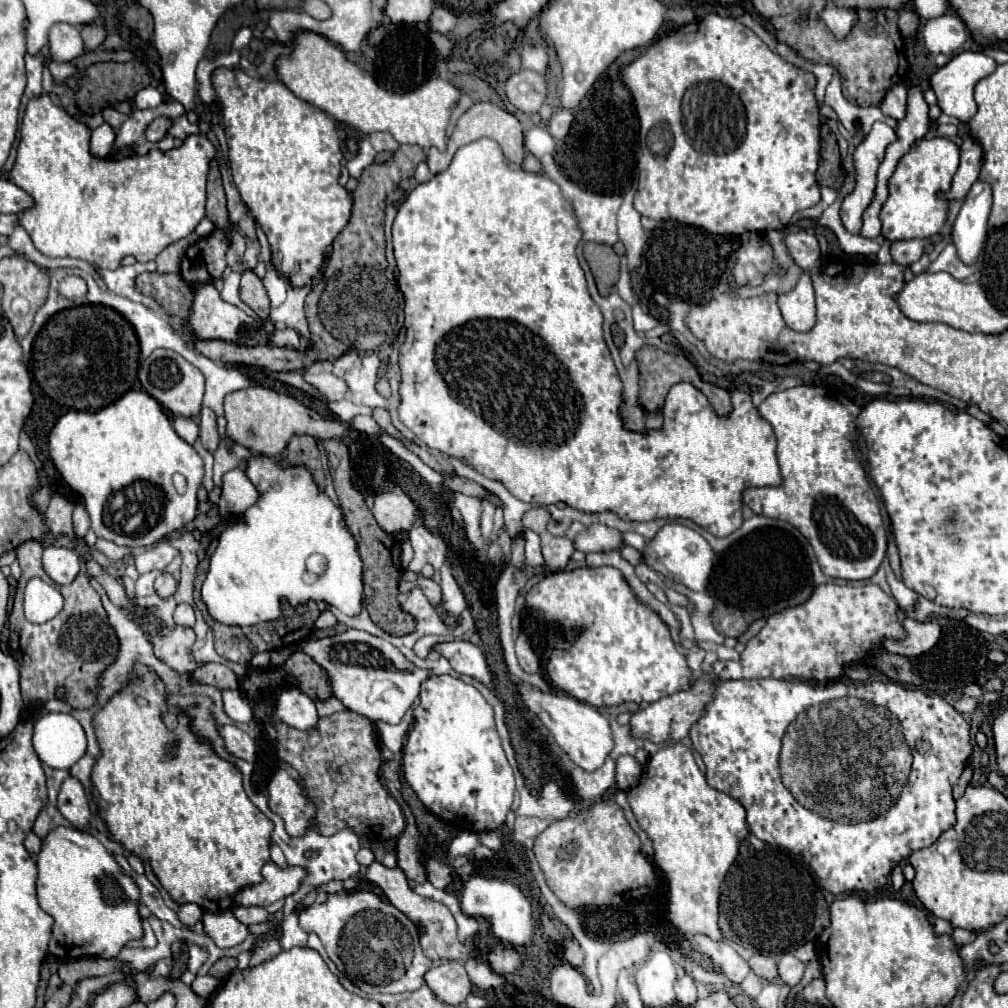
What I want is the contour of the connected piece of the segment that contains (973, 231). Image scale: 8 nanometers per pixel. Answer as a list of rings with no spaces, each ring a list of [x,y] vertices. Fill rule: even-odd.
[[[978,179],[968,191],[966,201],[952,225],[952,241],[958,249],[958,257],[968,265],[974,263],[982,253],[990,205],[992,205],[990,183]]]

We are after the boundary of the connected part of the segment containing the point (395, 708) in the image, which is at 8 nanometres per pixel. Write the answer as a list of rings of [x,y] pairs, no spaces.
[[[348,629],[346,633],[348,651],[342,649],[342,635],[324,637],[324,639],[308,639],[296,645],[296,651],[306,653],[316,661],[332,687],[332,695],[350,711],[368,717],[370,721],[386,721],[398,723],[402,715],[412,707],[414,699],[420,693],[422,681],[430,675],[426,669],[414,667],[390,641],[382,637],[370,635],[360,629]]]

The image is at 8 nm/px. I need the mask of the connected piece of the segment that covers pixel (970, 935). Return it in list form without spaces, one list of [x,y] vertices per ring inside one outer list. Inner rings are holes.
[[[954,929],[952,939],[954,939],[954,943],[956,943],[958,947],[962,947],[962,945],[966,945],[968,941],[974,941],[974,939],[976,939],[976,935],[978,935],[978,933],[968,931],[968,929]]]

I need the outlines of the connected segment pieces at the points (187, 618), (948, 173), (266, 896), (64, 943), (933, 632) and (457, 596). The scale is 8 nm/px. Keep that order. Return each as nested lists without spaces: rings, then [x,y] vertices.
[[[180,603],[176,607],[176,611],[174,611],[174,623],[176,625],[182,625],[182,627],[194,627],[194,621],[196,621],[196,617],[194,617],[192,605]]]
[[[932,135],[916,139],[908,153],[904,153],[894,169],[894,175],[888,179],[888,199],[880,209],[882,235],[888,241],[908,241],[908,239],[926,239],[936,235],[948,221],[948,211],[952,201],[940,197],[952,187],[952,177],[958,171],[960,149],[958,145],[944,137]]]
[[[268,861],[262,867],[262,877],[264,877],[262,883],[246,887],[236,895],[236,905],[262,905],[262,907],[266,907],[278,899],[284,899],[284,897],[298,891],[306,873],[304,873],[304,869],[296,869],[296,867],[280,869],[272,861]]]
[[[56,827],[42,843],[42,851],[38,853],[38,901],[40,907],[54,917],[52,939],[48,945],[50,955],[60,961],[80,959],[80,957],[104,957],[112,959],[120,953],[120,949],[134,939],[144,937],[142,917],[138,913],[140,887],[132,881],[132,877],[122,871],[116,859],[104,849],[104,845],[92,837],[90,833],[78,831],[74,827]]]
[[[904,619],[902,625],[906,629],[906,639],[902,641],[886,639],[882,643],[886,651],[904,655],[904,657],[918,657],[926,653],[928,649],[932,649],[932,645],[936,645],[936,641],[940,639],[940,625],[934,621],[918,623],[914,619]]]
[[[446,563],[441,567],[440,575],[442,575],[440,585],[442,585],[442,593],[444,593],[444,609],[454,615],[460,615],[468,605],[466,605],[462,589],[458,587],[458,583],[452,575],[449,564]]]

